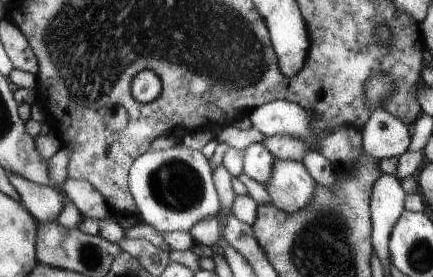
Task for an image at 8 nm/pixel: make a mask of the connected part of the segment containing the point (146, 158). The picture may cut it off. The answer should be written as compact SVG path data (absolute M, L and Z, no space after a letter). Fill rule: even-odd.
M177 145L165 150L144 152L131 165L128 186L140 220L159 232L189 231L197 222L215 216L220 209L219 194L213 180L213 166L201 151Z

